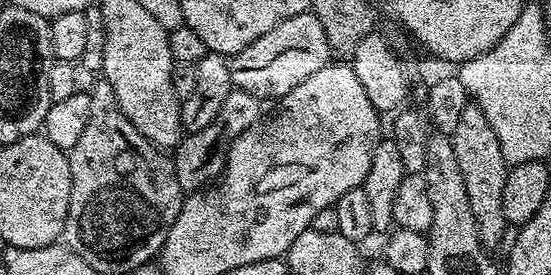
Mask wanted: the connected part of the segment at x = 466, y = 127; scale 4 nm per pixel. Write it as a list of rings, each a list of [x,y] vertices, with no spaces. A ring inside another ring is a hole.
[[[468,101],[461,112],[457,129],[453,129],[449,138],[453,153],[457,157],[457,165],[461,168],[461,177],[465,180],[465,193],[469,196],[469,206],[473,209],[477,233],[484,247],[494,249],[502,241],[503,234],[509,230],[505,209],[501,209],[509,164],[505,157],[501,157],[501,144],[497,141],[497,133],[493,133],[493,125],[489,125],[481,108],[474,101]]]

